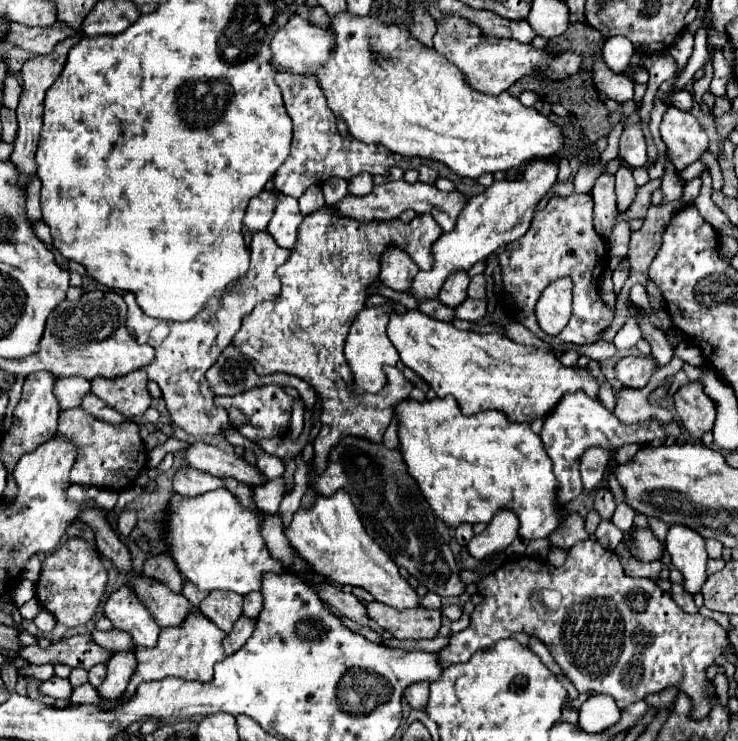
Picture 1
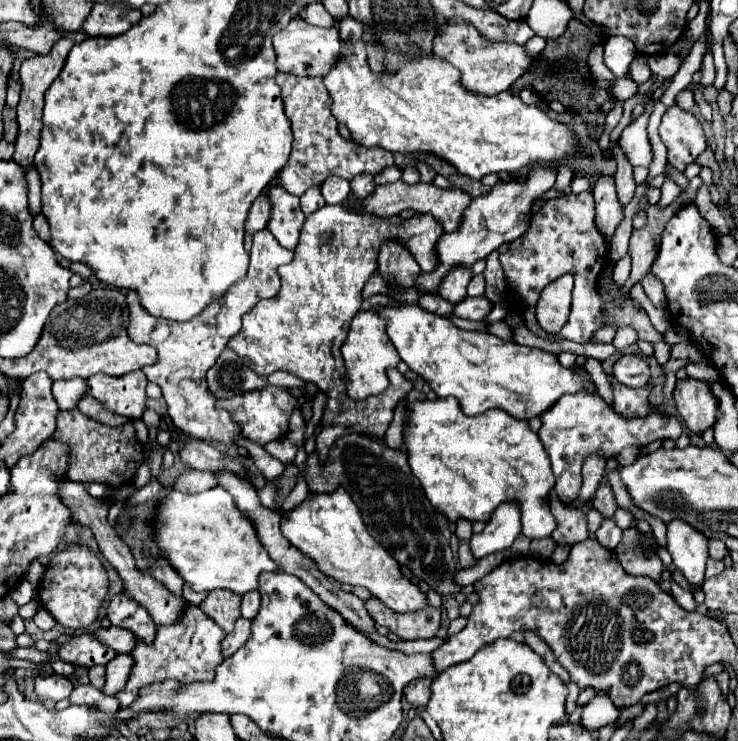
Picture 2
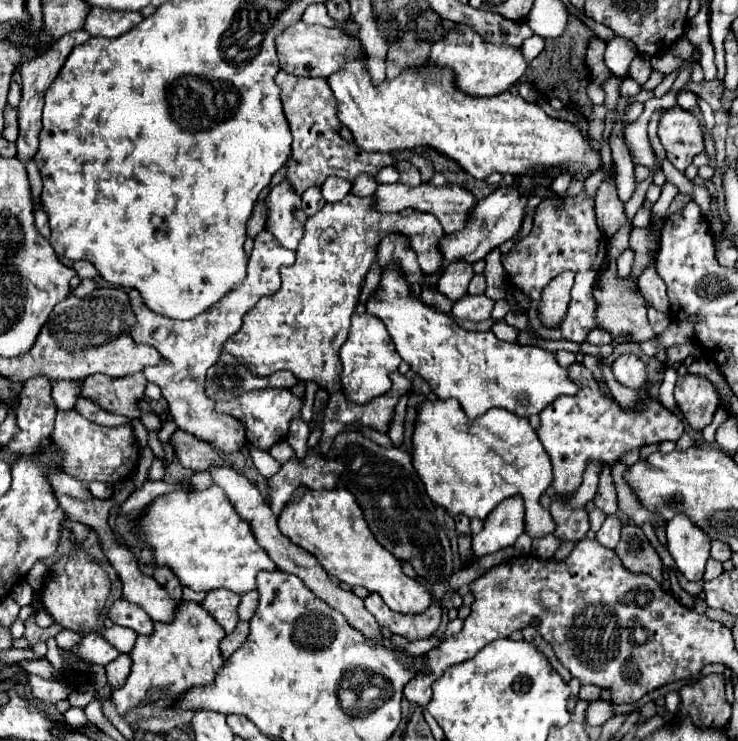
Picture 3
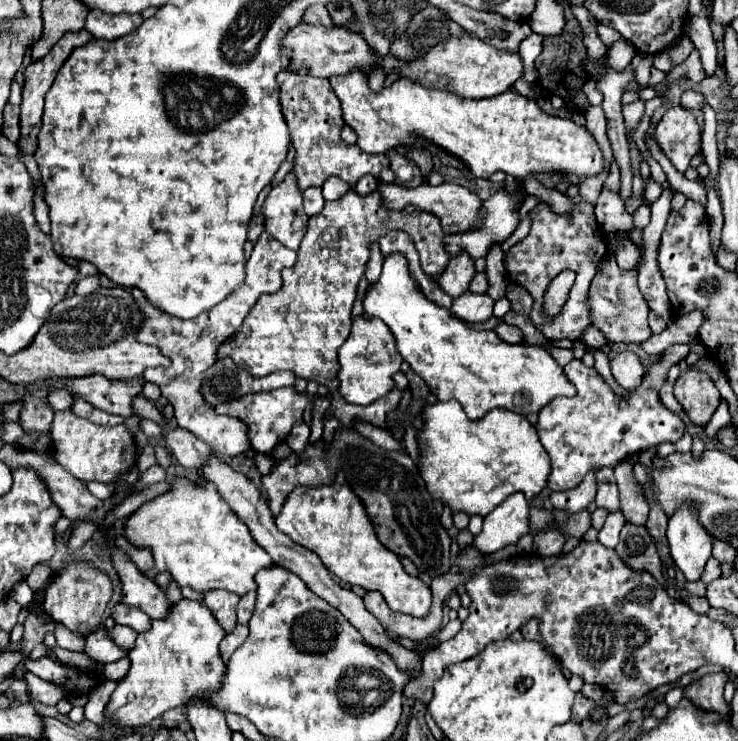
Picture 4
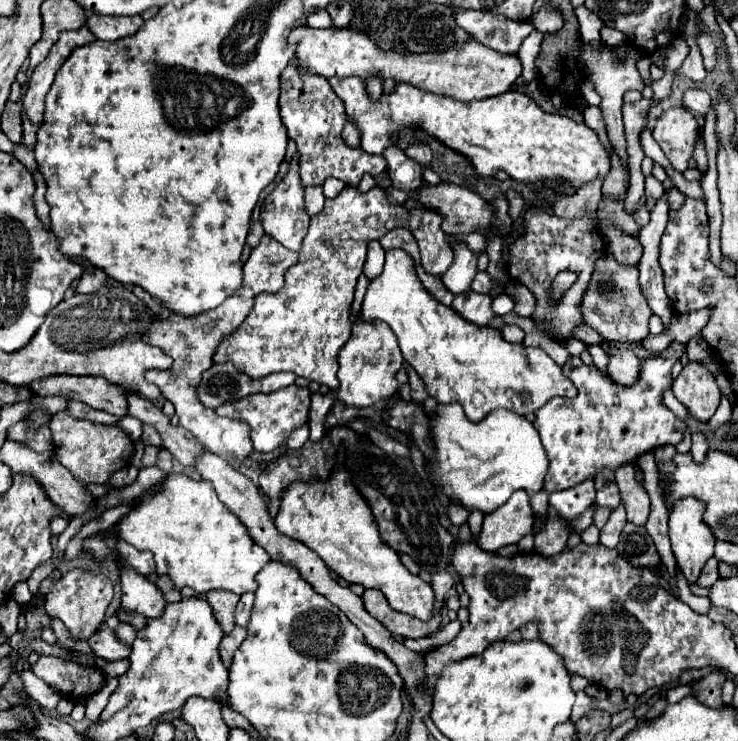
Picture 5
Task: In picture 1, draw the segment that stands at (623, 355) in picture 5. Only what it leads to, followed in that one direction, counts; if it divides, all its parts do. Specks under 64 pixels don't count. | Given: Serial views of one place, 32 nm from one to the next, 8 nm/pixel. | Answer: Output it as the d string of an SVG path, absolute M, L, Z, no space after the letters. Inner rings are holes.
M628 356L616 364L618 380L628 388L644 388L656 368L652 356Z

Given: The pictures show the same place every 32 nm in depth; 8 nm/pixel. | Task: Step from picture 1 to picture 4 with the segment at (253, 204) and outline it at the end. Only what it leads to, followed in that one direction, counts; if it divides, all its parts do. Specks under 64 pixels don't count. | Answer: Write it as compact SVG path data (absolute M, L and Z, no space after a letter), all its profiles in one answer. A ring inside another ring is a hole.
M258 212L258 214L250 220L250 226L248 226L248 240L250 240L250 242L256 242L262 232L264 232L264 218L262 218L262 214Z

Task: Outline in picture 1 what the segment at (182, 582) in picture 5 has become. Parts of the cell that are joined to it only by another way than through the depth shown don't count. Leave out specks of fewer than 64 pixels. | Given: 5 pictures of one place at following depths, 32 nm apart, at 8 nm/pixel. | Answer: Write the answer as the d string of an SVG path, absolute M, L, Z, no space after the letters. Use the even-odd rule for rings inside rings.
M220 488L200 496L174 494L168 516L168 544L180 574L200 590L230 590L246 596L260 590L264 572L284 574L280 560L272 558L260 534L264 516L242 506L232 492Z

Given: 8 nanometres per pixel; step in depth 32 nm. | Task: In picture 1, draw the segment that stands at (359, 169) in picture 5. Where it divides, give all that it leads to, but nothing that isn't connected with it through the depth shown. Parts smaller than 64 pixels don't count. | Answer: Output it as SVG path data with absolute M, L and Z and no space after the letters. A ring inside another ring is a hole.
M276 72L274 82L282 90L282 98L286 110L294 122L294 138L288 160L276 170L274 188L286 196L300 198L312 184L322 184L328 178L344 178L350 180L356 174L380 174L386 176L392 166L396 166L394 154L388 148L380 148L380 144L358 144L358 140L350 134L340 134L336 128L336 116L326 104L326 98L314 76Z

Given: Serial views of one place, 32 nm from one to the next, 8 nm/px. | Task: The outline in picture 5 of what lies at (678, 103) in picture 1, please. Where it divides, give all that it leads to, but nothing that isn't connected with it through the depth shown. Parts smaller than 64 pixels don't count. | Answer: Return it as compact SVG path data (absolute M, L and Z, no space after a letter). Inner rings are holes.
M686 90L682 104L688 110L696 110L700 114L706 114L708 108L710 108L710 96L704 90Z

